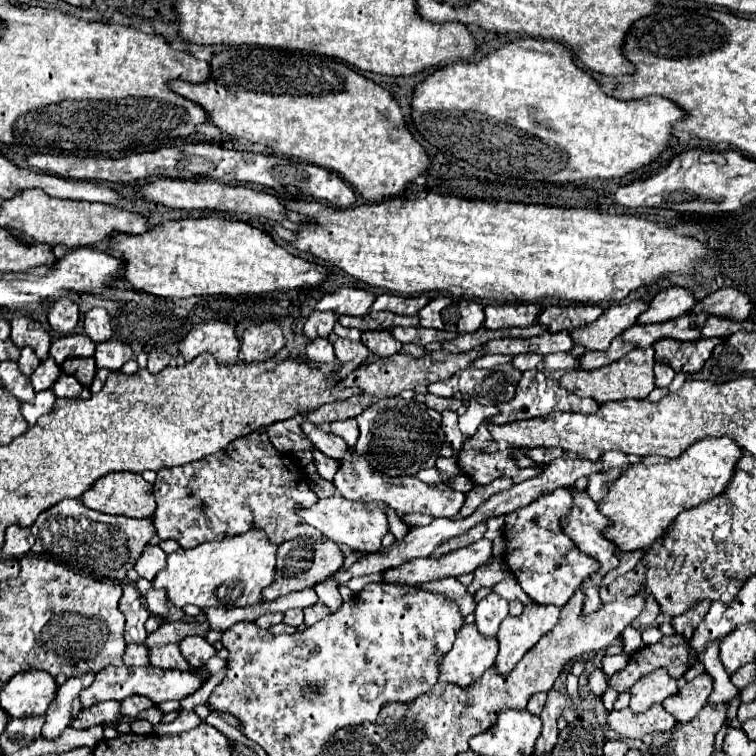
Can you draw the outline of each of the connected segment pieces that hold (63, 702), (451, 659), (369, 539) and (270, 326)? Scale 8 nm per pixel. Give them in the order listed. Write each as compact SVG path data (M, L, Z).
M76 676L68 678L66 684L58 688L58 696L54 698L54 704L50 704L46 712L46 724L42 728L42 736L46 740L56 740L66 728L70 728L72 720L78 718L82 706L78 700L78 692L86 686L90 686L94 676Z
M474 624L458 630L456 642L438 664L438 680L452 682L462 688L474 684L488 668L494 666L498 656L498 640L482 636Z
M340 494L318 500L318 504L298 514L302 516L304 522L318 528L328 540L336 544L344 544L358 552L378 552L378 548L382 548L382 538L388 534L388 520L380 508L366 508L364 504L356 504L356 502L342 498Z
M274 322L252 324L242 336L242 360L246 364L270 360L282 346L284 346L284 336L278 324Z

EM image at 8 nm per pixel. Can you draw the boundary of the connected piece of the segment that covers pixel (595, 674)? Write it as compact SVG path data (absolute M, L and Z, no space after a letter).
M594 668L588 676L588 688L592 690L592 694L602 700L602 694L606 692L608 688L608 676L602 672L602 668Z

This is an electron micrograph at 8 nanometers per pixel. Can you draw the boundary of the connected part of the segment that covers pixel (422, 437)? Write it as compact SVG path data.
M394 396L394 398L382 398L380 402L372 404L362 414L358 414L356 420L358 420L360 436L358 436L354 450L360 456L364 456L374 470L378 470L386 476L414 476L422 468L434 468L434 464L440 456L440 448L444 444L442 416L436 410L430 410L416 400L404 400L400 396Z

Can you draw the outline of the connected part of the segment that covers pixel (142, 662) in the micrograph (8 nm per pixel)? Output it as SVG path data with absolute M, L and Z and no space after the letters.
M128 644L124 652L126 666L150 666L148 648L144 644Z

